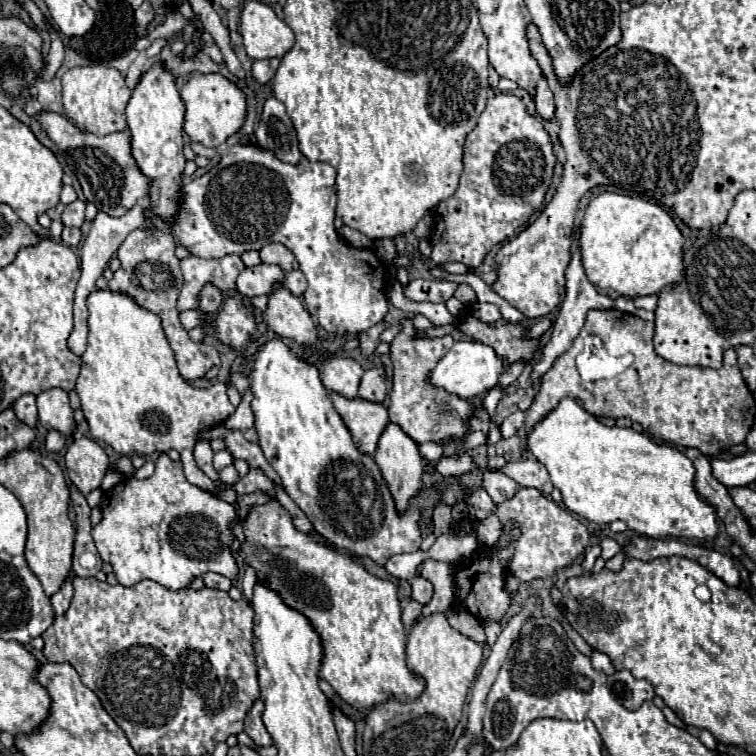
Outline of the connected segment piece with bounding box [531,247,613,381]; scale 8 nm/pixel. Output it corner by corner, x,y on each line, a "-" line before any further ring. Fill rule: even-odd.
573,247
573,261
569,263
569,269
565,271
565,277
567,277
565,299
563,299
561,309
559,309
559,315
557,315
557,319
555,319
553,335
551,335
549,343
541,349
541,359
533,365
533,371
531,371
531,379
533,379
533,381
535,381
535,379
541,379
541,377
553,367
555,359
557,359
559,355
563,355
563,353
571,347
573,339
577,337
577,333
579,333
581,327
583,327
583,321
585,321
587,311
591,311
591,309
613,309
613,299
609,299
609,297
605,297
605,295
599,295
597,289
589,283
585,271
583,271
581,257
579,257
579,249
577,249
577,247

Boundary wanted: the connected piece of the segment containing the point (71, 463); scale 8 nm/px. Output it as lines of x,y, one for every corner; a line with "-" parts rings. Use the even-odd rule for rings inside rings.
77,437
65,454
65,465
69,480
83,495
101,487
107,473
109,459
99,443
87,437

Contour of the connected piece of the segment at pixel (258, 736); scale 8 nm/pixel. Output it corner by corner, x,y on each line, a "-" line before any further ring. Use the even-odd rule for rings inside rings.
255,701
255,703
253,703
253,709
251,709
251,711
247,713
247,717
245,717
245,733
247,733
257,745
269,747
269,745
271,745
271,735
267,733
265,725
263,725
261,713
263,713
263,701

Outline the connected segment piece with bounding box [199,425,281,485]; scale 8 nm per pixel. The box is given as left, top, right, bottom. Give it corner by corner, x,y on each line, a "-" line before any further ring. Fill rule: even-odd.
215,425
213,429
205,429
201,431
201,437
199,439
215,439
215,437
223,437
225,443
227,443
227,449
233,453
235,459
243,459
247,461
249,467
253,469
261,469
275,485
281,485
281,479
279,475
271,469
271,465
267,463
267,459
263,457
263,451
257,443
249,443
241,431
233,431
233,429
227,429
225,425

